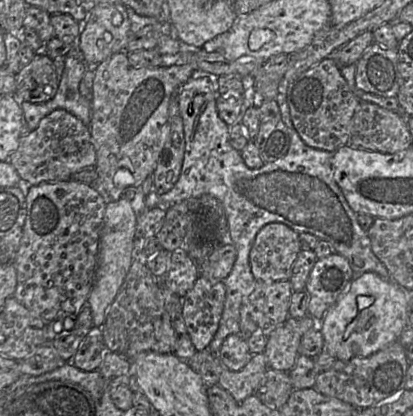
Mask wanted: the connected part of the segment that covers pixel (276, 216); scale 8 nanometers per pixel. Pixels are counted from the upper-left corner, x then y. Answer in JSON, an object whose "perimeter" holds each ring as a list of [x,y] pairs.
{"perimeter":[[[195,74],[181,86],[178,105],[185,137],[181,173],[169,192],[161,195],[155,191],[149,193],[145,206],[148,209],[169,207],[210,195],[223,207],[228,222],[229,242],[234,245],[237,257],[230,274],[223,280],[226,290],[224,309],[218,329],[209,345],[210,352],[218,358],[223,341],[231,334],[241,333],[241,304],[256,285],[249,263],[250,250],[258,232],[269,223],[280,222],[298,234],[310,233],[318,240],[329,242],[333,253],[346,258],[355,275],[373,272],[390,280],[390,274],[373,253],[368,233],[359,225],[357,213],[350,208],[334,180],[331,163],[333,153],[306,145],[296,131],[290,116],[286,90],[279,92],[275,101],[290,135],[290,147],[284,157],[265,163],[259,169],[248,168],[240,152],[231,146],[230,127],[219,117],[216,100],[214,85],[207,74]]]}

